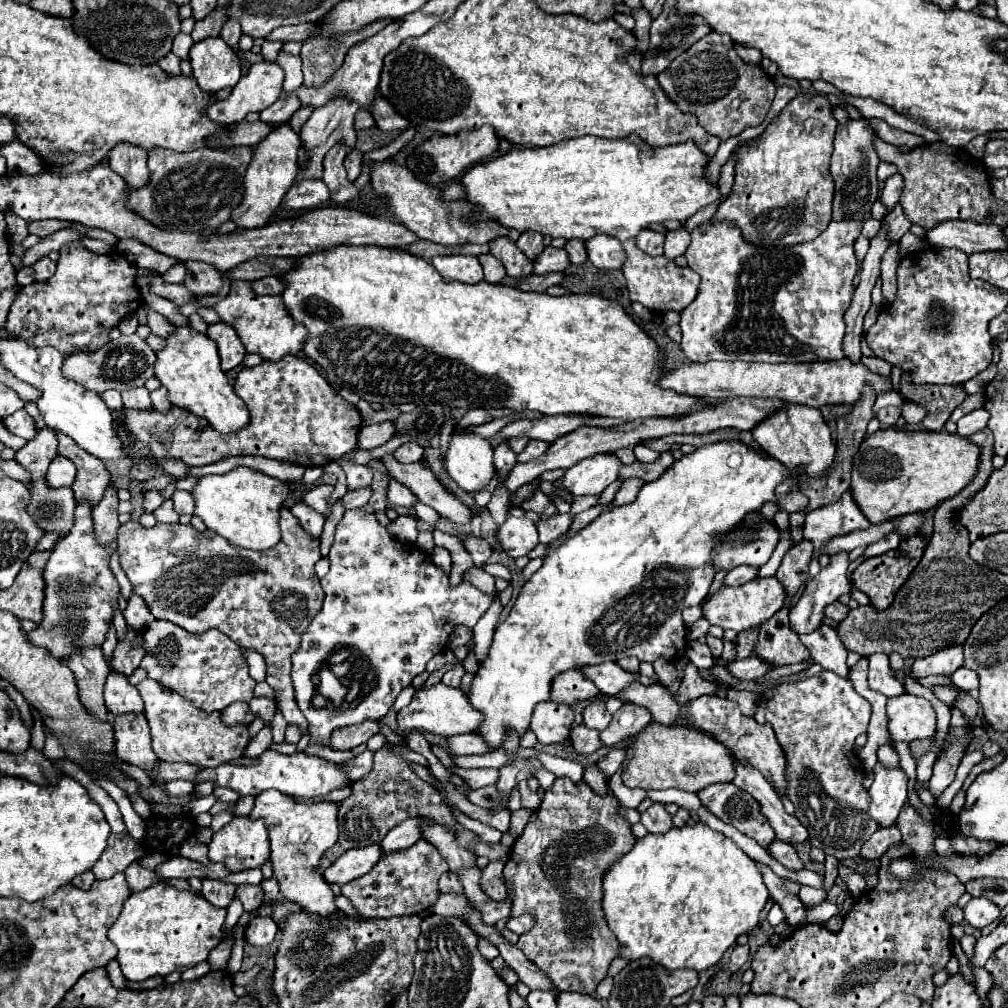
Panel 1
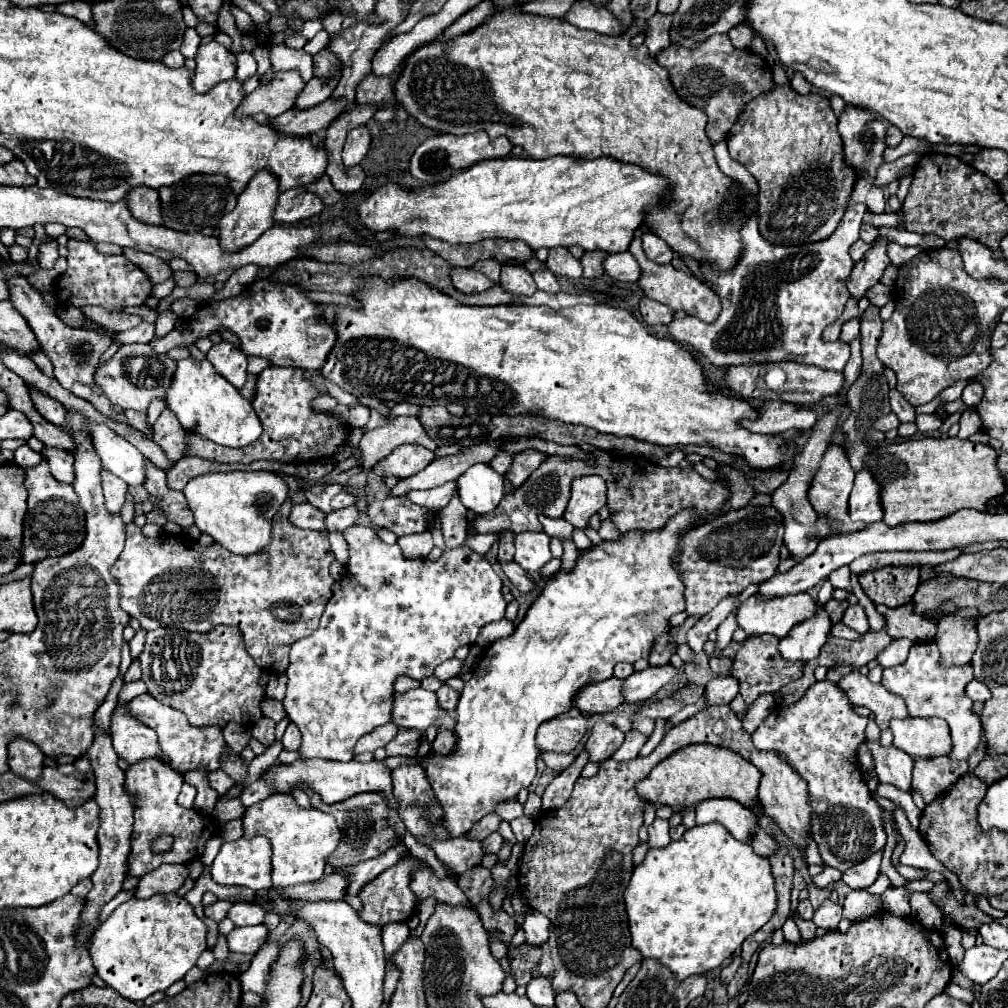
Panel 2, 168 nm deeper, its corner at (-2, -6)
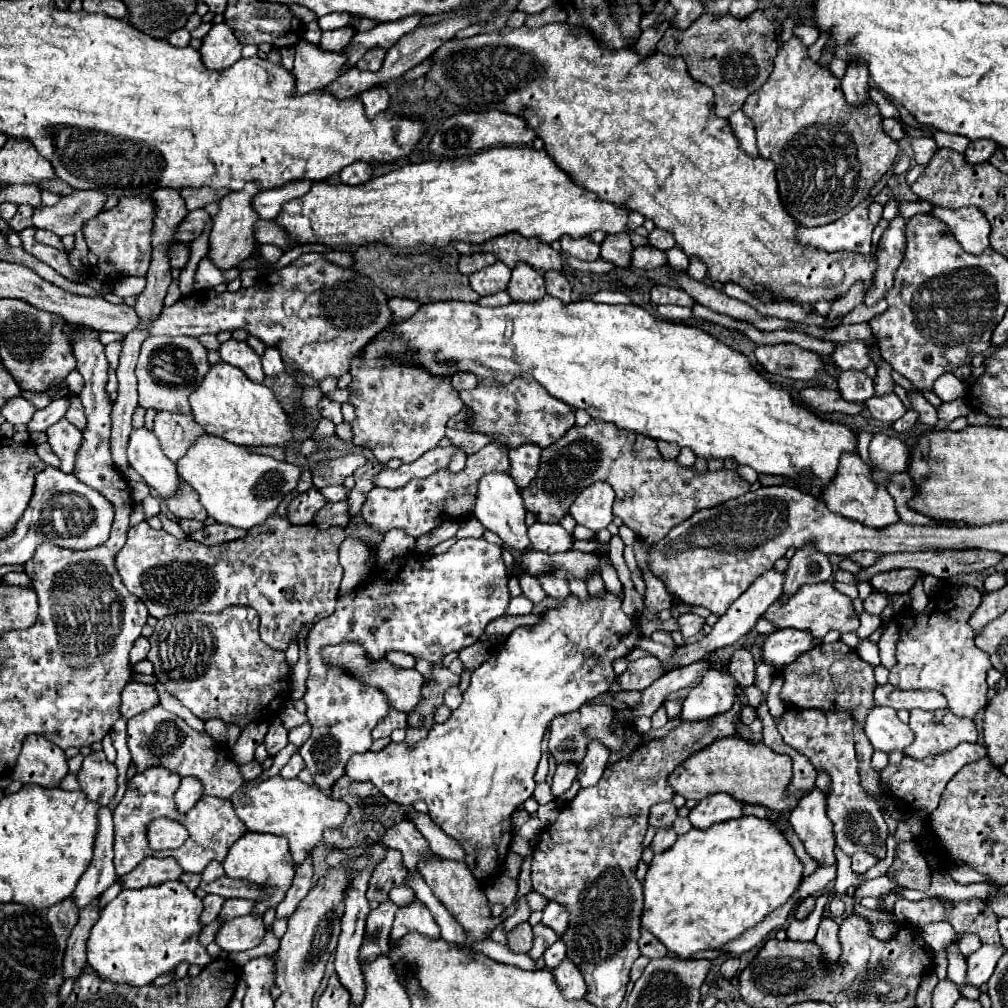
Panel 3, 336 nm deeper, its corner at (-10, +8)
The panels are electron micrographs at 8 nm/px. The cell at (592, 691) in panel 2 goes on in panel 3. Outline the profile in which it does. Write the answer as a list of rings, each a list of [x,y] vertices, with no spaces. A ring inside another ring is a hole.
[[[645,656],[645,658],[639,658],[639,660],[631,662],[629,668],[625,670],[625,674],[619,676],[617,684],[623,690],[639,690],[639,692],[643,692],[657,678],[661,678],[665,672],[667,670],[665,670],[665,666],[663,666],[663,662],[659,658]]]

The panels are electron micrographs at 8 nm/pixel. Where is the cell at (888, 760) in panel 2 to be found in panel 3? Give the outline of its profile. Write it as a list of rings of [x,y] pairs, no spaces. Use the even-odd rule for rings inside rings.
[[[873,706],[867,714],[863,730],[871,740],[873,748],[883,752],[893,752],[893,750],[903,752],[905,746],[913,742],[911,728],[897,718],[897,712],[893,708]]]

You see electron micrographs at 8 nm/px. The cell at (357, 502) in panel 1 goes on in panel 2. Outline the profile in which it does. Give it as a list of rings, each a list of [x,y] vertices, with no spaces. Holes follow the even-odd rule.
[[[349,506],[349,508],[343,508],[343,510],[333,510],[325,520],[327,522],[327,530],[343,532],[343,528],[349,528],[351,524],[355,524],[357,518],[359,518],[357,506]]]

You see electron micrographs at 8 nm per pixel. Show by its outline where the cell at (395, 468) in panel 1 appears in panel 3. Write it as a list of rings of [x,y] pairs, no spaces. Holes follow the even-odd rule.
[[[591,420],[583,428],[573,426],[559,442],[555,442],[555,446],[549,446],[547,450],[541,452],[541,466],[537,470],[537,478],[531,482],[527,490],[521,490],[521,494],[523,494],[523,502],[527,510],[535,512],[541,522],[557,524],[569,512],[569,506],[575,502],[577,494],[583,488],[591,486],[593,482],[607,482],[613,486],[616,494],[612,508],[613,514],[621,518],[623,524],[629,526],[637,534],[637,538],[647,544],[659,542],[675,524],[683,522],[697,510],[719,506],[727,500],[747,494],[751,488],[751,484],[733,470],[719,470],[719,472],[713,472],[713,476],[711,472],[699,474],[695,468],[683,468],[675,460],[665,460],[659,454],[655,440],[641,434],[627,434],[627,430],[619,430],[617,426],[611,426],[609,422]]]

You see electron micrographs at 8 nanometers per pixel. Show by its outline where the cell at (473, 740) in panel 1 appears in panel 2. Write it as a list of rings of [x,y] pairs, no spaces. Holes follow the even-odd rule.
[[[439,732],[435,742],[433,742],[433,752],[437,756],[447,756],[453,754],[453,750],[457,748],[457,736],[455,732]]]

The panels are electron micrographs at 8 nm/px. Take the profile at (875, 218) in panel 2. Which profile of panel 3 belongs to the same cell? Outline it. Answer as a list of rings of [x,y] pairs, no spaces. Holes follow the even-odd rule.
[[[967,206],[959,210],[945,210],[935,207],[933,214],[951,228],[953,236],[957,238],[965,252],[981,254],[989,246],[991,226],[979,208]]]

